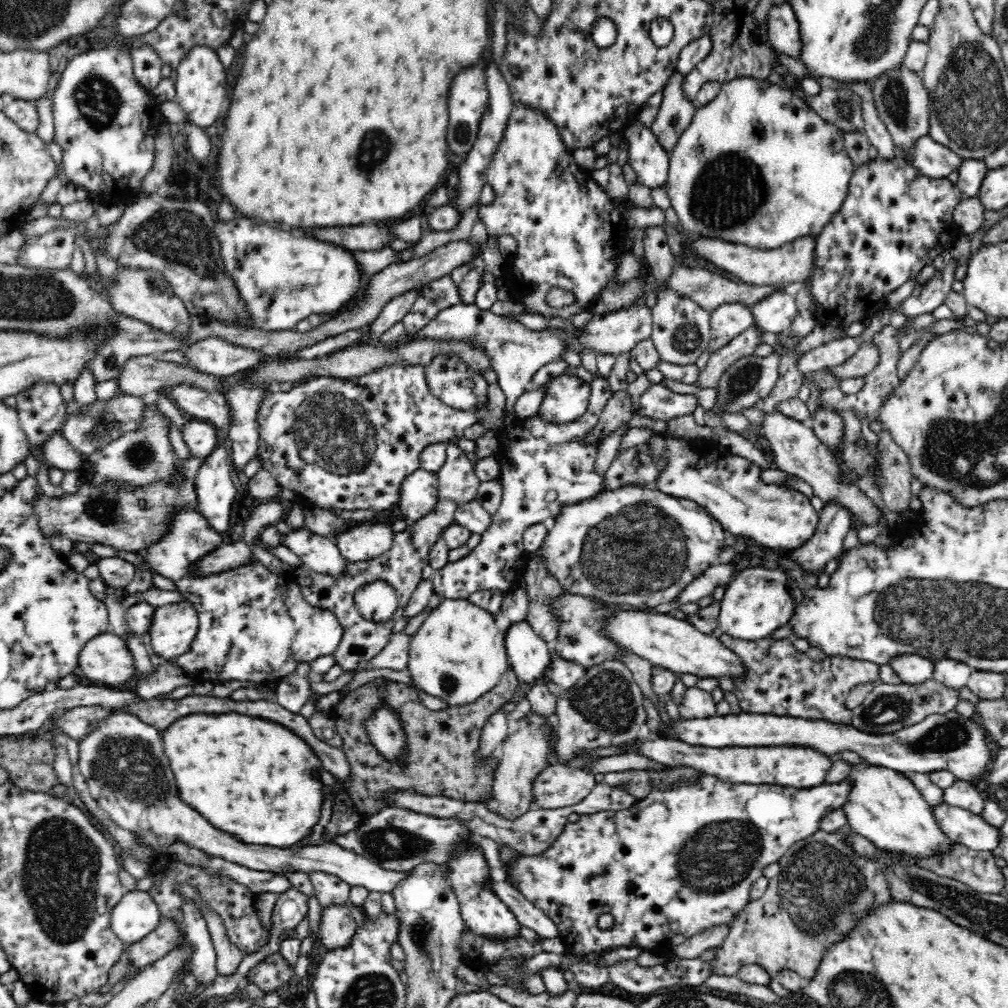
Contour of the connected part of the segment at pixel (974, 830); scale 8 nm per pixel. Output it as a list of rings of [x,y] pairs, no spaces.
[[[942,802],[931,806],[938,830],[952,843],[963,844],[972,850],[991,851],[998,842],[998,829],[986,824],[972,811]]]

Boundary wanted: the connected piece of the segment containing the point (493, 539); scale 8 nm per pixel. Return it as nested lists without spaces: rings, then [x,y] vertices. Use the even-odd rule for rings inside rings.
[[[594,376],[594,380],[590,383],[590,398],[588,400],[588,408],[586,408],[586,412],[582,414],[578,420],[574,420],[574,422],[566,422],[566,424],[546,424],[537,414],[532,417],[528,417],[526,419],[522,419],[519,422],[514,423],[513,429],[509,433],[505,433],[504,435],[498,434],[498,445],[495,453],[495,458],[500,463],[500,476],[499,481],[502,483],[503,494],[501,505],[499,506],[498,512],[496,514],[491,515],[491,523],[488,526],[486,532],[484,532],[481,537],[480,543],[476,548],[472,550],[467,556],[464,556],[461,560],[457,562],[452,562],[446,564],[442,569],[436,570],[434,569],[432,572],[432,576],[430,576],[429,580],[432,582],[434,586],[434,591],[438,593],[442,598],[467,598],[473,593],[476,593],[478,590],[482,590],[482,588],[494,588],[495,590],[507,590],[507,592],[511,593],[516,591],[516,586],[518,586],[518,581],[522,580],[525,577],[525,565],[527,564],[527,560],[529,559],[528,552],[523,548],[523,535],[524,532],[533,525],[537,525],[538,523],[547,524],[550,520],[555,520],[558,517],[558,514],[561,513],[561,510],[568,505],[573,505],[579,503],[580,501],[589,499],[593,497],[597,492],[603,491],[606,488],[601,488],[601,480],[603,476],[596,474],[593,472],[596,447],[597,446],[583,446],[581,444],[581,440],[586,433],[590,433],[592,429],[598,424],[600,420],[602,411],[606,408],[608,400],[614,394],[612,387],[610,387],[609,382],[606,379],[600,379],[599,376]]]

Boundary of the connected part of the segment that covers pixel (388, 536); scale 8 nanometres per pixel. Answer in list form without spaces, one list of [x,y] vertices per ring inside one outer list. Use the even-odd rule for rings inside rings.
[[[388,522],[353,523],[333,537],[340,553],[348,562],[368,561],[393,546],[394,530]]]

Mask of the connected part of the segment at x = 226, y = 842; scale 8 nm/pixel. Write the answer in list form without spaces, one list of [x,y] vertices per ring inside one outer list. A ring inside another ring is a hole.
[[[108,713],[103,719],[96,721],[87,733],[77,740],[77,744],[79,756],[77,767],[80,769],[80,774],[86,779],[90,794],[96,803],[110,815],[110,819],[116,824],[143,836],[151,848],[163,849],[165,852],[171,853],[174,864],[180,861],[182,863],[200,863],[204,867],[208,867],[214,875],[224,873],[224,875],[250,887],[250,892],[259,894],[270,892],[270,894],[279,895],[294,887],[294,881],[283,874],[286,872],[325,872],[336,875],[351,886],[363,886],[369,891],[382,894],[391,893],[395,886],[398,886],[398,882],[404,880],[409,874],[409,871],[397,871],[378,866],[366,857],[331,842],[303,847],[278,848],[268,845],[244,844],[233,836],[216,830],[200,814],[184,805],[176,796],[174,775],[163,749],[161,731],[142,722],[130,713]],[[206,853],[218,856],[218,858],[206,859],[204,857]]]

